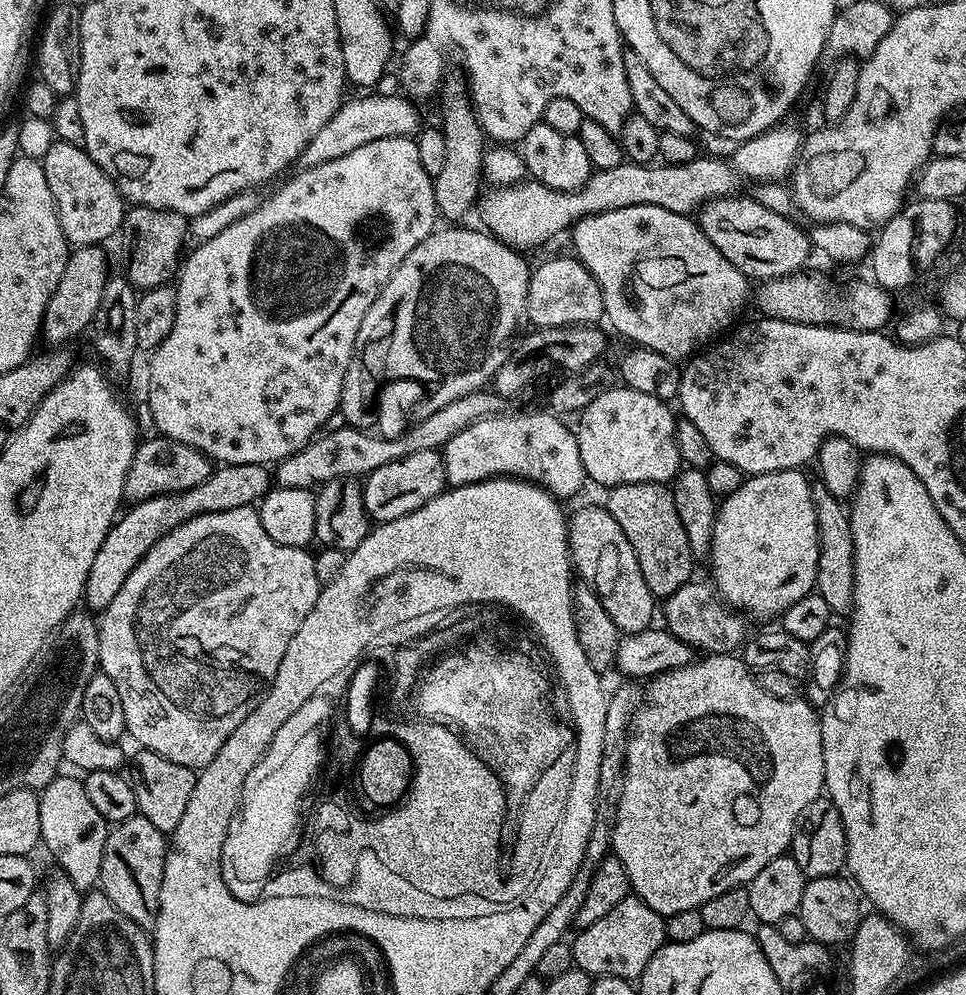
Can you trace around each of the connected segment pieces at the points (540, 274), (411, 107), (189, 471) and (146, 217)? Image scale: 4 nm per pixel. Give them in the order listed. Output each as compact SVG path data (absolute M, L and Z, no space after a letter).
M556 256L553 260L544 260L532 268L526 316L529 321L533 320L536 328L568 328L571 324L596 324L604 316L602 290L598 282L588 273L586 266L582 266L580 260L568 256Z
M403 94L397 96L358 95L362 96L356 96L353 100L345 99L339 110L330 118L330 122L326 122L326 126L322 126L318 134L314 134L310 146L306 146L302 157L305 165L334 162L334 158L342 158L342 154L350 154L350 150L358 150L358 146L366 146L366 142L378 142L382 138L395 136L412 138L417 135L421 127L420 112L416 109L419 107L409 97Z
M152 434L149 440L141 439L136 445L136 453L126 474L124 499L132 504L140 504L155 496L185 492L202 486L202 482L206 482L206 478L210 478L213 471L213 461L209 460L206 454L194 450L194 446L186 446L182 442L174 442L165 436Z
M132 206L124 213L123 227L126 232L128 228L126 275L132 287L137 290L147 290L169 283L177 275L182 263L182 253L185 251L184 239L187 241L190 236L189 217L178 214L174 210Z

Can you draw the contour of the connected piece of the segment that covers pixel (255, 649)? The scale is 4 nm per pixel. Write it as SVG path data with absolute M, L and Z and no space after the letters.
M255 507L235 508L221 512L204 512L201 516L182 522L170 534L158 538L154 546L140 559L138 566L122 582L122 590L118 590L114 602L106 606L99 617L100 641L98 654L99 671L105 672L118 686L118 698L122 698L122 714L126 714L126 732L140 743L141 749L162 754L162 758L170 758L170 762L178 762L187 768L201 769L208 767L216 758L218 750L222 750L222 742L238 730L239 724L245 720L246 714L262 702L262 698L270 690L274 682L274 674L278 674L278 666L286 655L286 646L290 646L290 638L298 634L298 626L302 626L306 614L314 610L314 602L318 602L321 585L314 574L315 555L308 548L282 546L262 530L262 518Z

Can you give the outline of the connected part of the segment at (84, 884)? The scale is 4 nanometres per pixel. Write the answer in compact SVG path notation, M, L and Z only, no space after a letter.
M57 774L46 787L39 793L40 798L40 838L43 847L48 847L50 855L56 859L55 863L61 870L67 873L70 882L81 894L87 894L100 883L100 871L102 870L102 854L106 850L106 838L110 831L109 821L94 810L90 797L86 795L86 786L79 775L64 776Z

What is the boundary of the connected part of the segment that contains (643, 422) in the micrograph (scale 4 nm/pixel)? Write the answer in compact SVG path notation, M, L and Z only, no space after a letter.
M623 386L605 387L603 390L596 393L595 398L590 401L587 406L579 413L580 425L575 425L574 431L576 434L576 441L578 442L578 454L582 454L582 466L584 467L585 477L589 481L592 480L596 484L604 484L605 489L617 488L620 484L633 484L634 482L654 482L655 484L668 484L676 479L677 472L681 471L682 461L678 454L678 442L676 441L676 422L677 417L672 416L672 412L667 403L658 398L654 398L650 394L642 394L633 388L625 388Z

